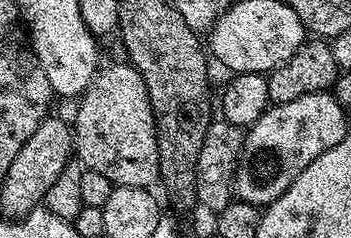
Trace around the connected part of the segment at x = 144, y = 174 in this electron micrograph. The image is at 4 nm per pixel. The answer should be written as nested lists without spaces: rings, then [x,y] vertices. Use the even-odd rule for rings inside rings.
[[[105,63],[79,97],[80,109],[74,119],[74,152],[84,168],[106,174],[115,187],[151,189],[152,183],[160,180],[156,117],[152,115],[152,100],[139,70],[131,63],[123,63]]]

